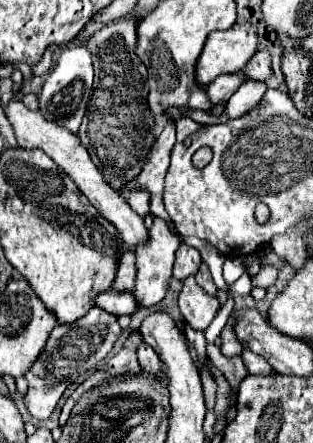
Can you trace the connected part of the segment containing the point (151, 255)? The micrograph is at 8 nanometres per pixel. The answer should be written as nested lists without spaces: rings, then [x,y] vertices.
[[[154,217],[154,225],[148,231],[148,239],[136,249],[136,253],[138,253],[138,263],[136,263],[138,265],[138,277],[136,277],[136,289],[132,293],[142,303],[142,307],[152,307],[166,297],[168,283],[172,277],[172,267],[174,267],[174,253],[176,253],[180,243],[182,243],[180,237],[172,233],[168,221]]]

